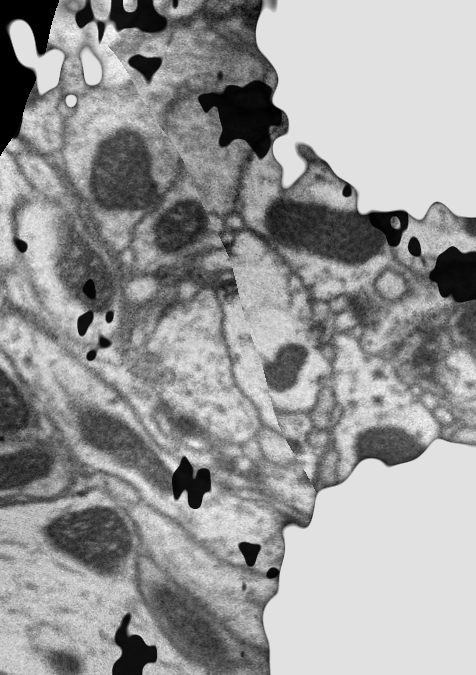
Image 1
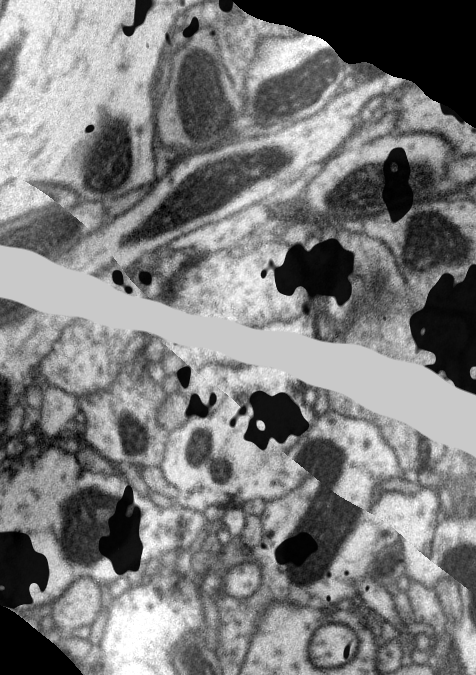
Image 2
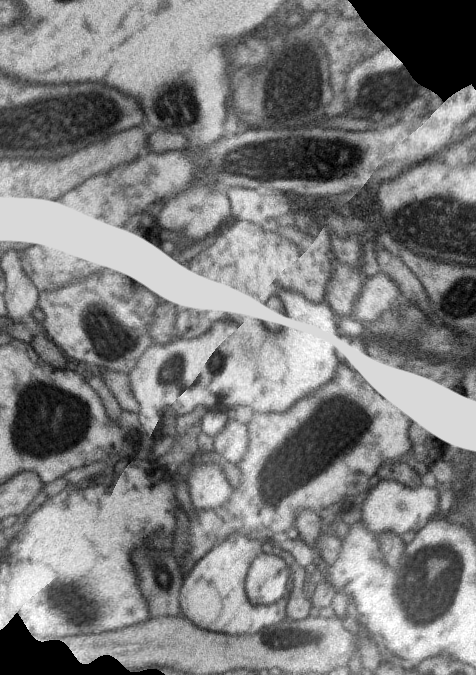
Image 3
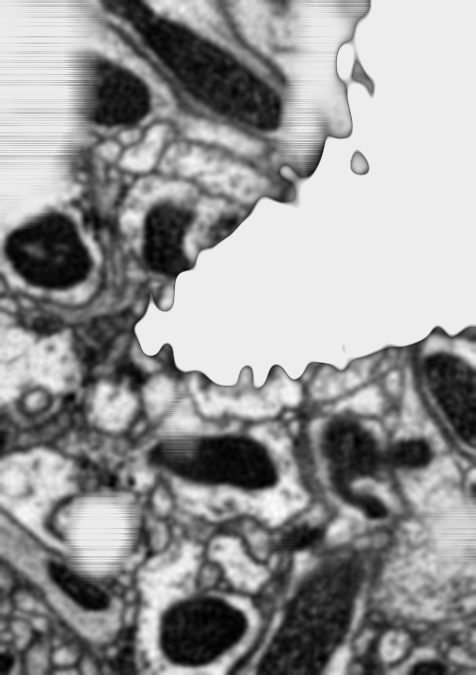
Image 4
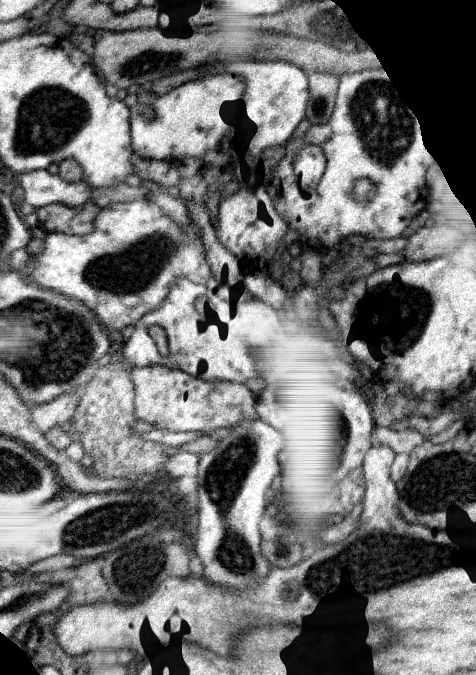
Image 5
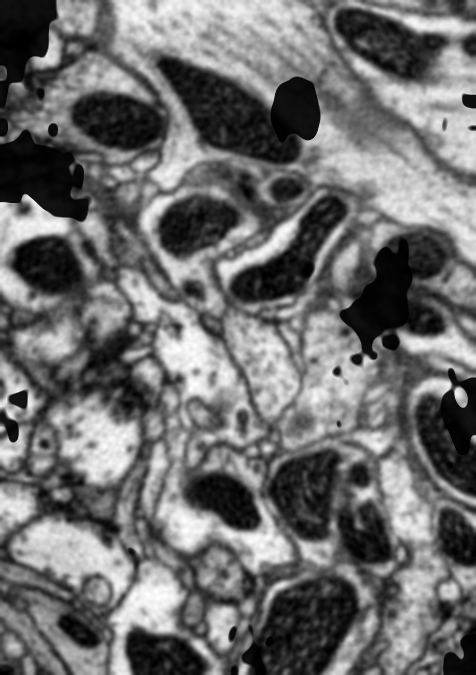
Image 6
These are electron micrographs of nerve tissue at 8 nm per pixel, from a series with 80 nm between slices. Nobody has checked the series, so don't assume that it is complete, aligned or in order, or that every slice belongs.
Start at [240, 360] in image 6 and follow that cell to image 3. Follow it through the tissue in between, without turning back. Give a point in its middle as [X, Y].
[263, 270]

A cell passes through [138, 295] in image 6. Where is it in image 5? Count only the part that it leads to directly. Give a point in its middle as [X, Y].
[235, 343]

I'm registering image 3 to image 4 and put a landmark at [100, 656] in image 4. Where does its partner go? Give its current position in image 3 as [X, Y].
[361, 674]

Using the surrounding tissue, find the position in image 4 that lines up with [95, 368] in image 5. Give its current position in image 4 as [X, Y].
[328, 407]

